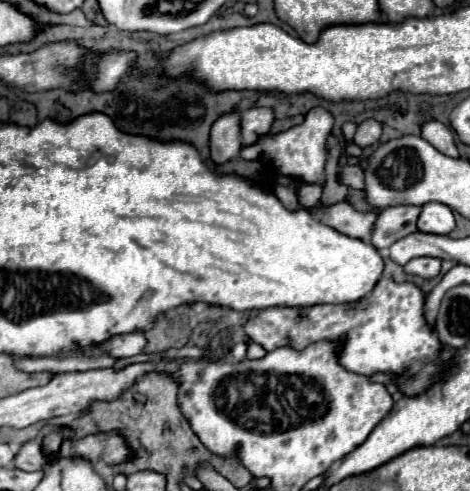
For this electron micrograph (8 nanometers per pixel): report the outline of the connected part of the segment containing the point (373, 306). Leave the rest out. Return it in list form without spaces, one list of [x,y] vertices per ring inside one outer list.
[[[381,279],[373,293],[369,293],[365,299],[353,303],[353,305],[315,305],[313,309],[293,309],[293,307],[269,307],[259,311],[257,317],[253,317],[247,325],[245,331],[251,341],[263,345],[267,351],[273,351],[277,347],[295,347],[303,349],[309,343],[321,341],[321,339],[345,339],[345,347],[339,351],[339,361],[345,369],[361,373],[361,375],[373,375],[373,373],[397,373],[401,375],[399,387],[405,395],[415,395],[427,389],[433,381],[445,377],[443,363],[453,355],[451,349],[445,349],[441,341],[437,341],[437,333],[427,327],[425,317],[423,317],[423,303],[425,295],[421,293],[419,287],[411,283],[393,283],[387,279]]]

